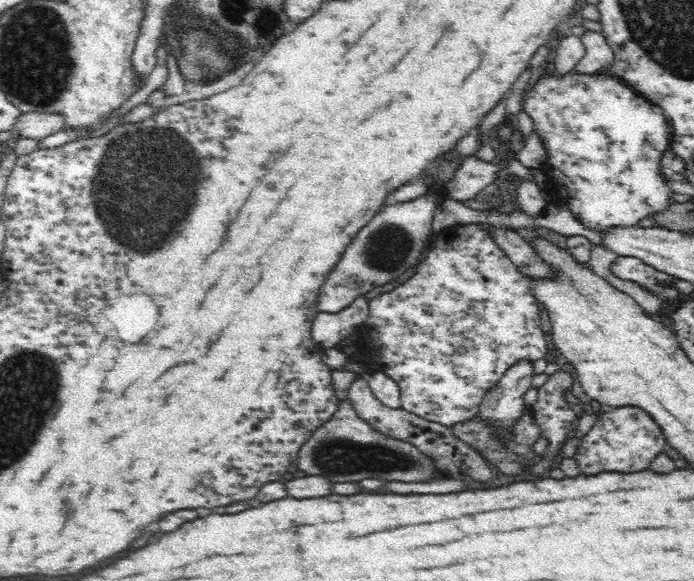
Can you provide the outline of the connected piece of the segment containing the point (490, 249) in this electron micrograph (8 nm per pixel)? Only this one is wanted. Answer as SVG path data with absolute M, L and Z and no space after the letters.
M458 225L458 228L446 229L433 236L424 260L418 264L416 272L410 278L397 284L392 291L381 293L368 300L367 319L365 323L357 327L356 343L358 346L364 346L371 342L372 346L378 350L378 354L376 354L378 362L374 364L373 371L384 373L398 384L404 410L425 418L427 421L451 428L453 425L476 417L478 406L483 402L485 395L501 380L501 377L510 367L521 361L536 361L548 354L544 318L542 318L542 311L538 307L538 301L535 300L534 294L530 292L530 286L529 277L517 268L510 257L500 249L500 245L494 241L494 237L486 229L482 229L482 225Z

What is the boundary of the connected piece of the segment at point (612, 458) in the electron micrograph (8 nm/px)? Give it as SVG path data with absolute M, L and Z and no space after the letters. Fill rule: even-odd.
M635 406L609 408L599 415L593 428L582 438L574 458L579 464L581 474L600 474L600 472L630 472L646 470L654 457L664 451L662 430L646 410Z

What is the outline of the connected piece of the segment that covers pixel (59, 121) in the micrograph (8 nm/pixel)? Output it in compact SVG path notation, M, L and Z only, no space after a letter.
M22 112L14 128L24 138L42 140L65 126L64 117L53 112Z

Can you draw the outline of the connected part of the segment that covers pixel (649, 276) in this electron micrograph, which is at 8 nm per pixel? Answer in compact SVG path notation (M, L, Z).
M619 256L616 264L611 264L611 270L618 278L638 282L644 288L660 294L664 300L666 298L674 298L674 300L678 298L676 290L662 290L660 288L660 282L672 282L674 276L656 270L653 266L638 260L636 257Z

